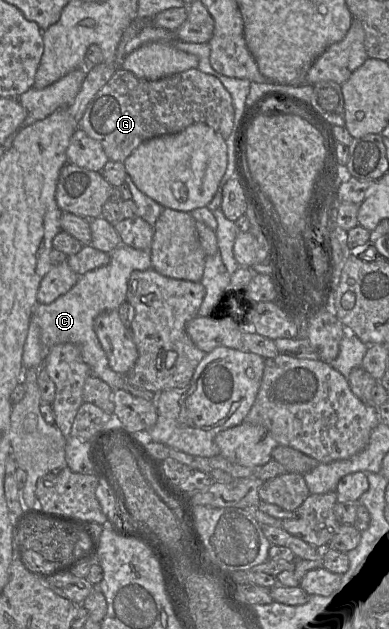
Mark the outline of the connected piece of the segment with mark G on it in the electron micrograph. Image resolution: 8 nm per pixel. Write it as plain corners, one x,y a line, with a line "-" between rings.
119,68
89,102
78,128
101,143
109,160
124,162
142,142
161,135
178,133
192,124
207,124
224,139
228,139
234,129
234,116
232,97
220,80
197,68
159,80
141,79

